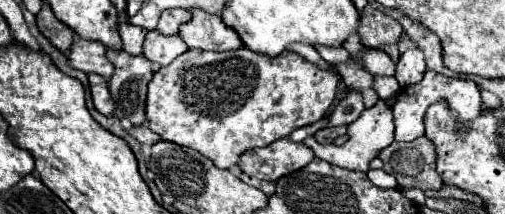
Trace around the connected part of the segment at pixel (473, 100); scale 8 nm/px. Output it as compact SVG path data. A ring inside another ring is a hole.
M427 70L423 80L415 86L407 86L397 94L397 102L393 106L395 112L395 140L415 140L417 136L423 134L423 116L427 112L427 108L435 102L447 102L449 110L457 114L457 128L461 132L469 132L469 126L473 120L477 120L477 116L483 114L483 102L481 102L481 94L479 88L473 80L469 78L449 78L449 76L441 76L433 70Z

